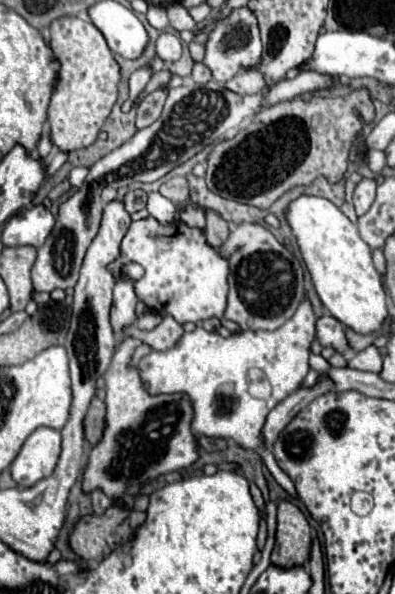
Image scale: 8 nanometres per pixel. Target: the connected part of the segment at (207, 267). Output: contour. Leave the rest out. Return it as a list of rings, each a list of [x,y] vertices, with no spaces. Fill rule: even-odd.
[[[155,217],[131,221],[125,237],[121,239],[121,253],[109,271],[115,279],[123,277],[123,267],[129,263],[139,263],[145,275],[137,279],[135,293],[137,299],[161,317],[173,317],[179,325],[199,323],[211,317],[223,321],[227,305],[227,277],[229,261],[217,253],[213,245],[207,243],[205,231],[199,227],[189,227],[183,221],[159,223]],[[169,231],[169,235],[161,233]]]

